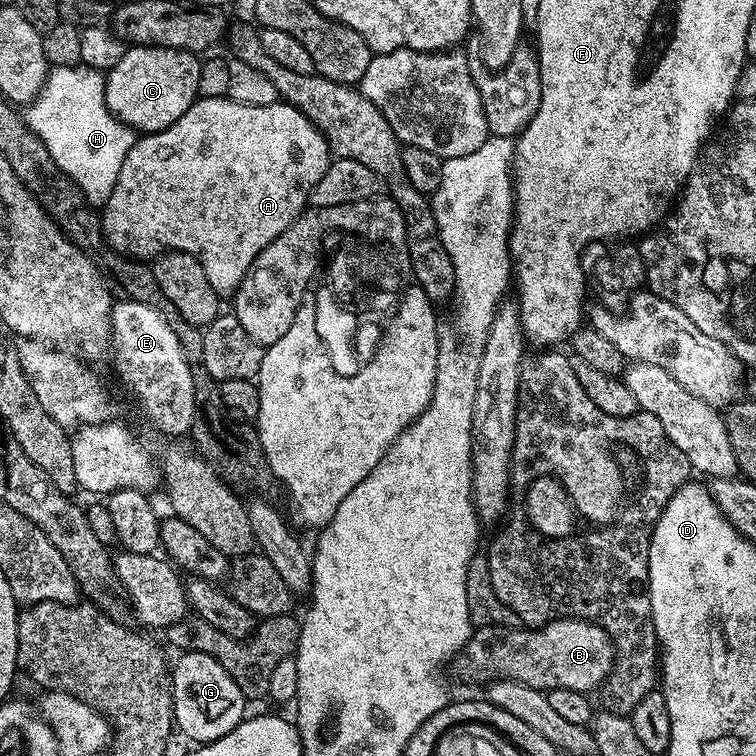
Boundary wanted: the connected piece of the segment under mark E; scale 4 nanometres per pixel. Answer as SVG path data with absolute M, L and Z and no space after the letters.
M120 300L112 306L112 335L111 347L116 348L116 364L124 375L130 391L136 395L138 403L144 407L144 412L160 424L160 428L168 438L180 438L183 434L191 433L193 422L198 419L196 410L196 383L192 377L192 365L184 357L184 348L178 342L174 330L168 325L168 319L158 310L146 306L142 302L133 300Z

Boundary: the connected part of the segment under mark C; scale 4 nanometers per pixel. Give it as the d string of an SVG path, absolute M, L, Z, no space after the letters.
M132 46L122 60L106 72L106 106L123 124L140 134L166 130L200 96L201 61L195 52L173 48Z

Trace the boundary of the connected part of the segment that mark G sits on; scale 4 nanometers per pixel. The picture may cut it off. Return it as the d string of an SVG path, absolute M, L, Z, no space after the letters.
M186 652L179 658L181 660L174 664L170 672L175 727L196 740L192 742L217 740L230 734L230 730L234 730L234 726L238 726L246 716L246 698L234 678L230 678L228 671L210 654Z

